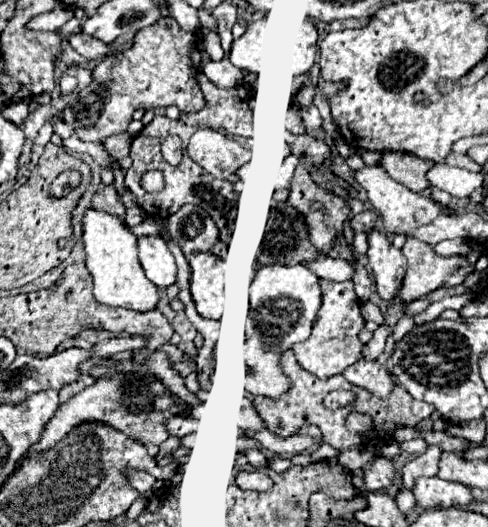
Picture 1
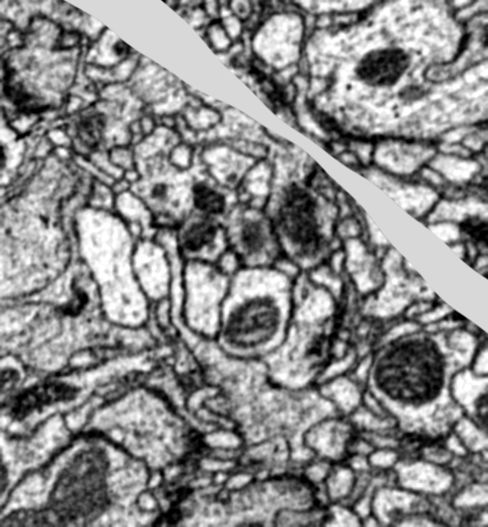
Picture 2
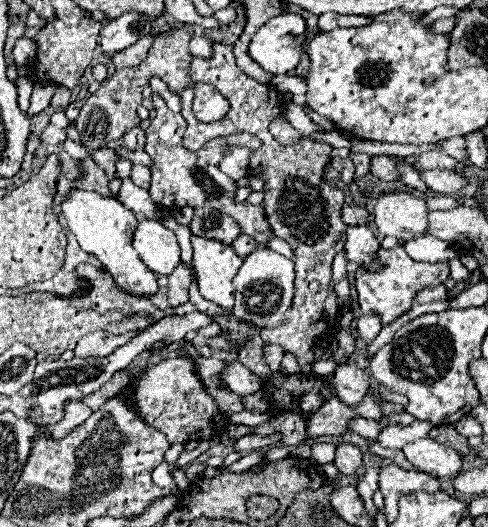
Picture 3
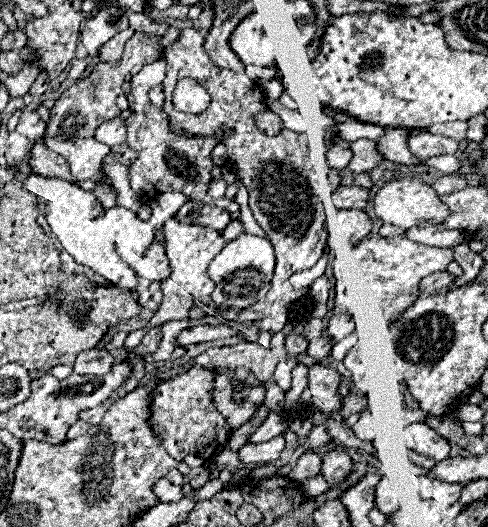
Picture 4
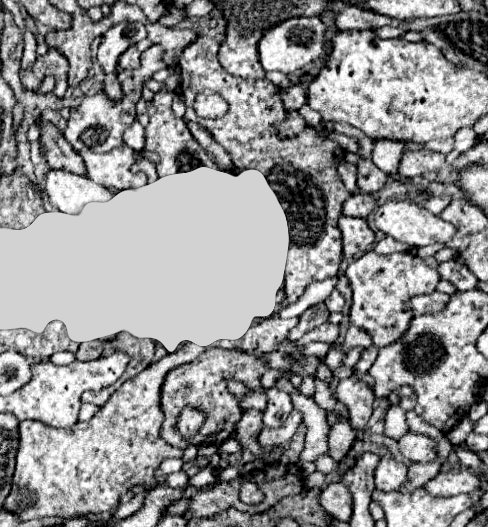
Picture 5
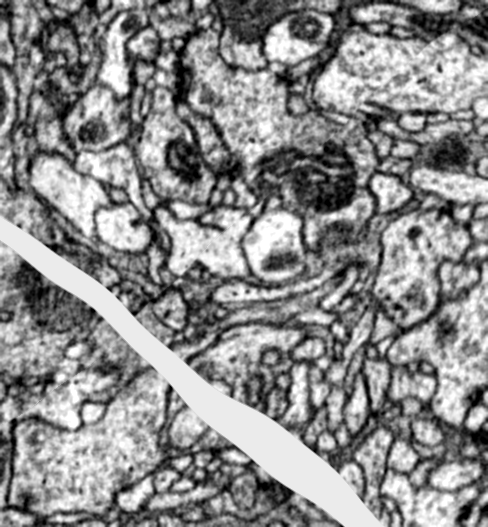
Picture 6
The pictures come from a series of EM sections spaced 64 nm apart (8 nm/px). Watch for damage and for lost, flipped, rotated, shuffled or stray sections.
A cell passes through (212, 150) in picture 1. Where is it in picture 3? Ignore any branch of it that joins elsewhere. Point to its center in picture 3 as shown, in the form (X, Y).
(236, 164)

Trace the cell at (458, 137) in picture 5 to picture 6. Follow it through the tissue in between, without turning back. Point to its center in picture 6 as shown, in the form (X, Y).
(485, 108)

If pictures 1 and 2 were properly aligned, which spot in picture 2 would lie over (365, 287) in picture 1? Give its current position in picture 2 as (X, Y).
(346, 297)

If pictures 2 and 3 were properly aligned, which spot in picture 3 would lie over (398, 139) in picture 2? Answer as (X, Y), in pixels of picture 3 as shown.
(392, 148)

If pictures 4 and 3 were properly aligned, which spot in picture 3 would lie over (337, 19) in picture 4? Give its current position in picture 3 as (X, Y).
(335, 34)

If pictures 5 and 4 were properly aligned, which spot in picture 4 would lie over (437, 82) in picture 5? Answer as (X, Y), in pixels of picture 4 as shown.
(440, 67)

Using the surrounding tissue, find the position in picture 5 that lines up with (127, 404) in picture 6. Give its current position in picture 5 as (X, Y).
(125, 401)

